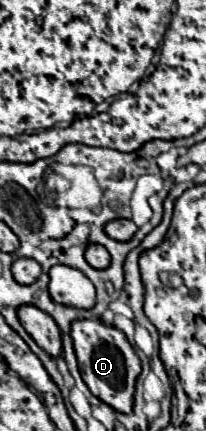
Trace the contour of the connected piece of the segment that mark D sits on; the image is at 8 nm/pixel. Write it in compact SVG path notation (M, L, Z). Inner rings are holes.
M80 318L72 322L70 336L74 342L74 352L78 356L82 378L88 384L90 392L102 402L110 404L114 410L130 414L134 384L140 374L140 358L132 344L126 340L126 334L114 326L106 326L102 320Z

